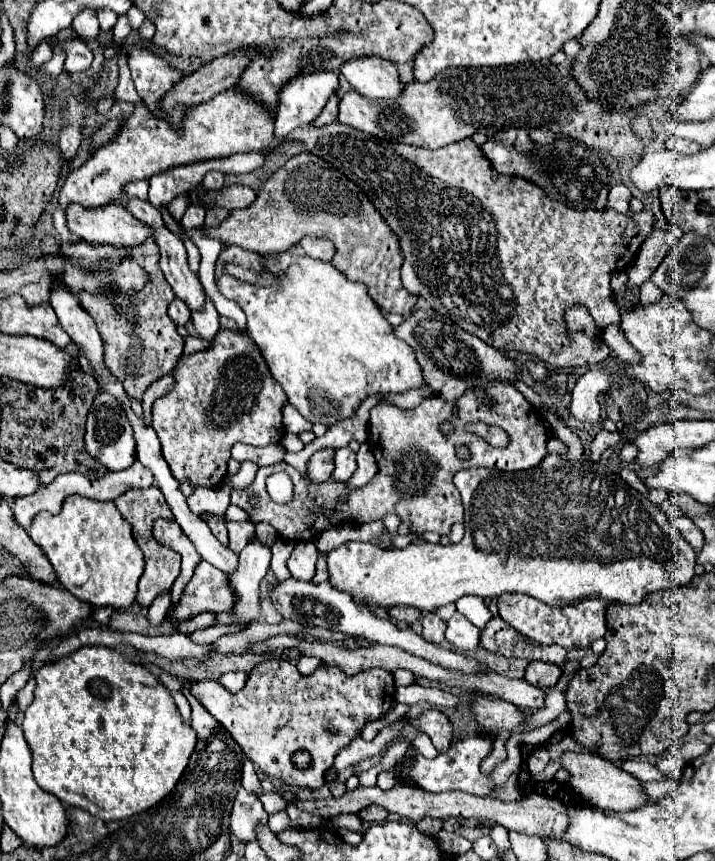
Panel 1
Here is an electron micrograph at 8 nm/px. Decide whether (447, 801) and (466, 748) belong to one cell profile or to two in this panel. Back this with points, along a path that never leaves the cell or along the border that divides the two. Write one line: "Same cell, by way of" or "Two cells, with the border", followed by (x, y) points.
Two cells, with the border (411, 784), (431, 793), (459, 790), (475, 794), (476, 796), (491, 795)

